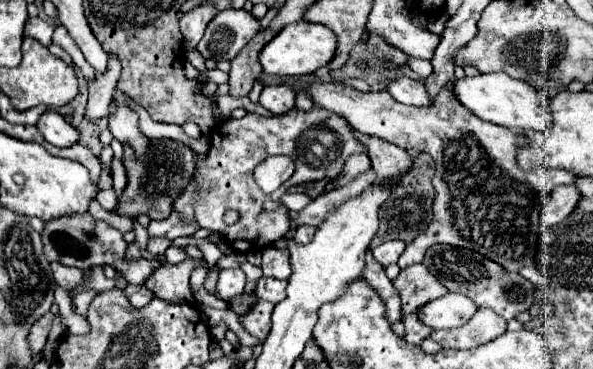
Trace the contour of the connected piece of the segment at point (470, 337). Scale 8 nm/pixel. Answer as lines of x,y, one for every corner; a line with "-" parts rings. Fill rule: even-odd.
479,309
465,325
445,331
433,331
431,339
443,349
473,349
477,345
489,343
507,331
507,321
495,311

